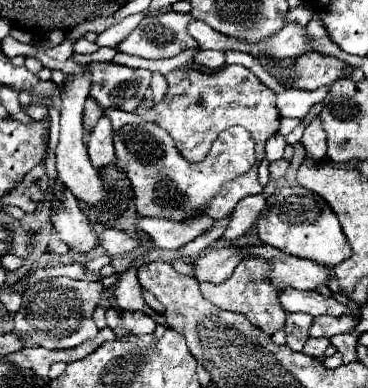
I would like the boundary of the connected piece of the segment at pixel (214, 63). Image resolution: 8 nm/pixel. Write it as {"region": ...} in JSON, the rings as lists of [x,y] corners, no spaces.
{"region":[[[198,50],[196,56],[194,56],[194,62],[196,64],[202,64],[202,66],[206,66],[210,70],[216,70],[216,68],[222,68],[224,66],[224,54],[222,52],[216,52],[216,50],[208,50],[208,52]]]}

